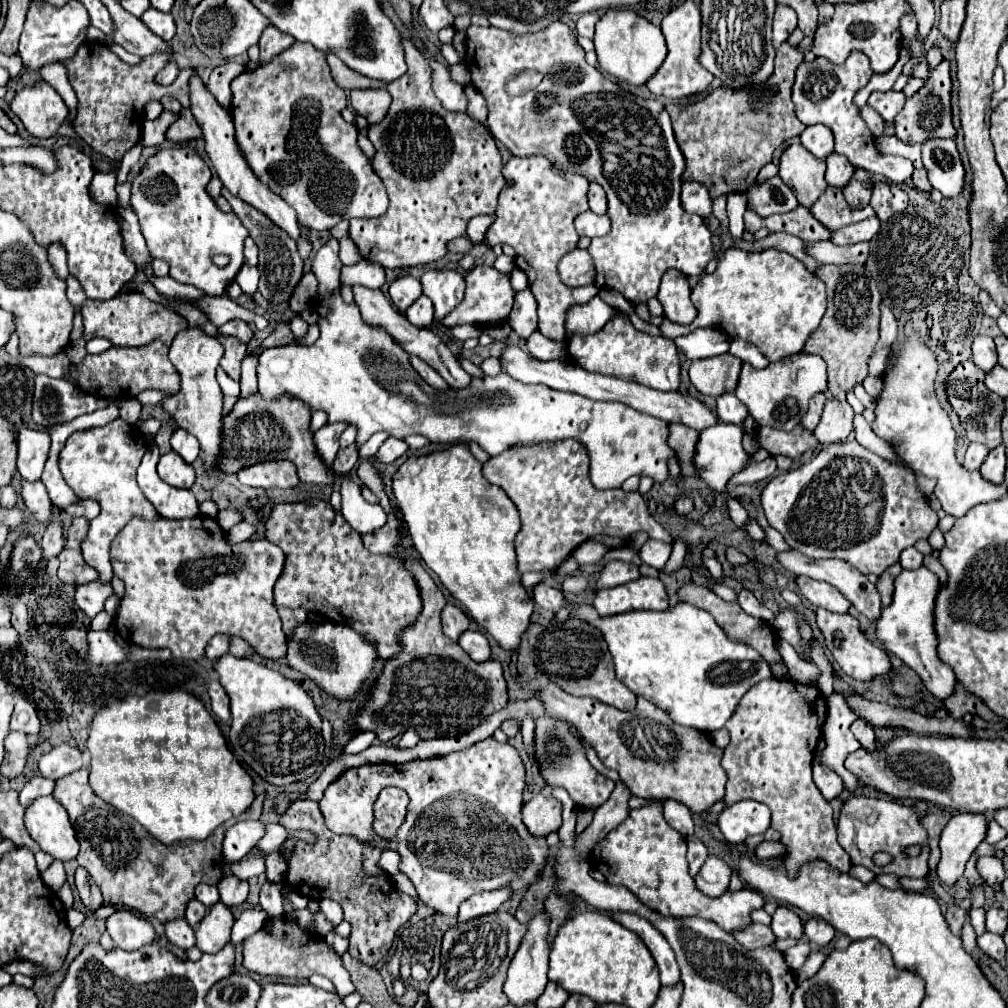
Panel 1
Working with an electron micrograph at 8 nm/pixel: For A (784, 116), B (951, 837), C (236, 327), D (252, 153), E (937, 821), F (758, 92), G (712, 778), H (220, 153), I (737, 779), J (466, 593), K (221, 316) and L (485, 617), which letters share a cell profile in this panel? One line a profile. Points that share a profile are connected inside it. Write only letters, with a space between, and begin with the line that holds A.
A F
B
C
D
E
G
H
I
J L
K

